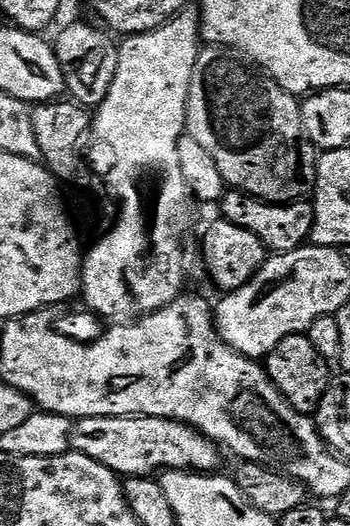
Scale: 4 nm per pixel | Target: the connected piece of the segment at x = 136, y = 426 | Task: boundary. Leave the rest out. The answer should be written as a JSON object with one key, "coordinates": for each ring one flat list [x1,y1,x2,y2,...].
{"coordinates":[[81,417,73,429,74,452,89,455,97,463,109,467,120,478,150,477,162,474,169,469,179,469,183,473,202,473,211,475,222,463,224,454,220,446,191,425,180,421,170,421,164,417]]}

